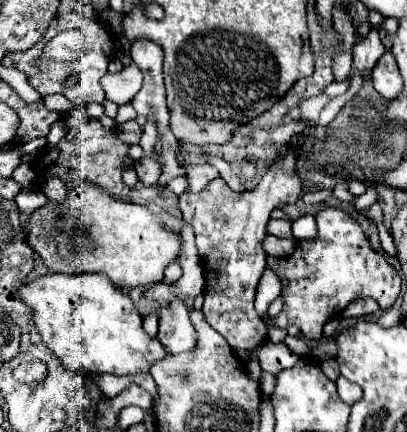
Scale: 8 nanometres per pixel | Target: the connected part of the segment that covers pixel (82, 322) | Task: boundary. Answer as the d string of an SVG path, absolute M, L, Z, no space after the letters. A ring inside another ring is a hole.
M45 274L31 284L19 288L19 298L33 308L35 328L41 334L43 342L57 354L69 370L85 370L85 372L105 372L115 376L135 376L147 374L151 364L169 356L167 348L153 336L143 330L143 318L135 308L133 300L127 292L115 288L111 280L103 274Z

